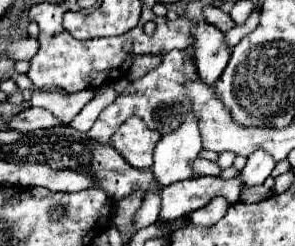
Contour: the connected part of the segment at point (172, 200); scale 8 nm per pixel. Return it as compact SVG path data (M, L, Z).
M240 176L231 179L193 177L187 181L173 183L171 187L161 189L163 205L159 217L165 221L185 217L191 211L205 207L213 197L217 196L225 197L230 204L233 204L239 201L242 187L243 179Z

